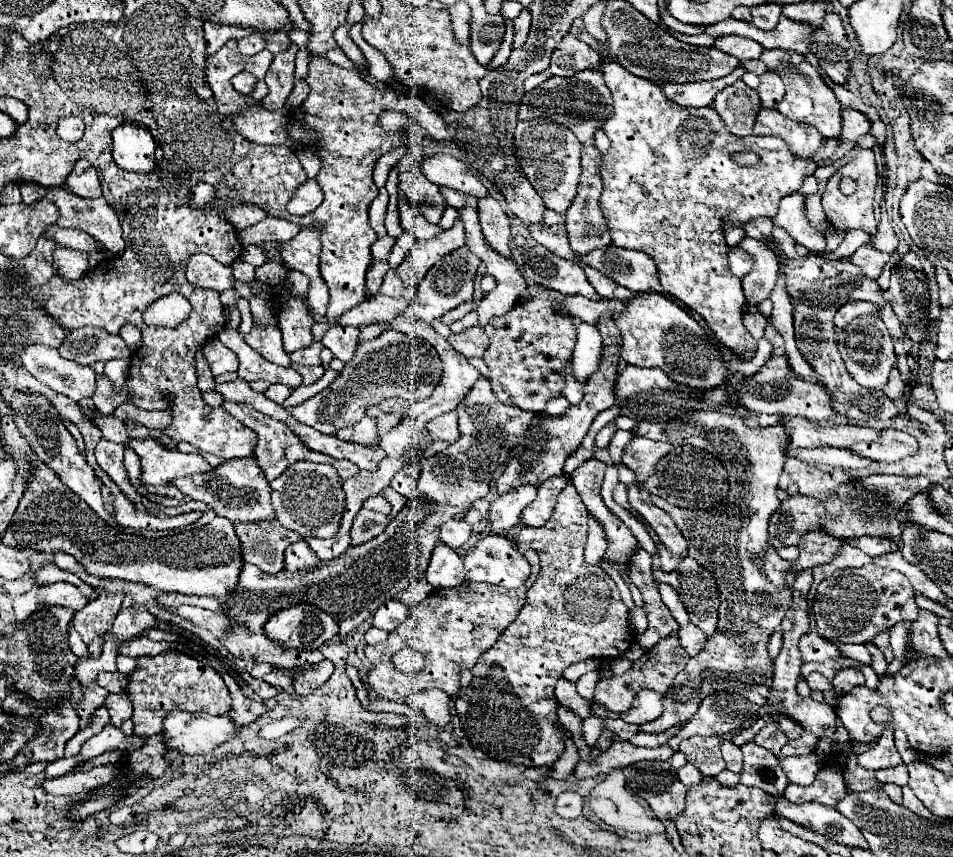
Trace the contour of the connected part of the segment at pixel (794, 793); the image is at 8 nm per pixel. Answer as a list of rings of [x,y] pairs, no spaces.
[[[830,759],[824,765],[824,771],[820,771],[820,775],[816,775],[812,785],[796,787],[794,783],[790,783],[784,791],[784,797],[788,797],[792,803],[816,801],[816,803],[822,803],[822,805],[836,807],[836,803],[840,799],[844,799],[844,795],[848,795],[848,789],[844,787],[842,779],[836,781],[834,777],[840,777],[840,771],[836,771],[834,759]]]

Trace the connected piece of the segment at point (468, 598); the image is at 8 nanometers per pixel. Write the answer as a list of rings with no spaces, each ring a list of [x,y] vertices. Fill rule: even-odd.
[[[526,551],[524,555],[531,565],[531,573],[526,583],[518,589],[504,589],[504,587],[492,587],[490,583],[462,583],[460,587],[452,587],[452,589],[436,589],[432,591],[432,595],[428,595],[428,599],[424,599],[422,603],[418,603],[416,607],[410,609],[410,615],[406,617],[404,623],[400,623],[400,627],[396,627],[388,639],[384,643],[378,645],[368,645],[366,647],[366,659],[370,663],[370,675],[368,675],[368,685],[372,689],[374,695],[392,699],[392,701],[406,701],[406,697],[414,691],[420,689],[432,689],[438,687],[442,691],[446,691],[448,695],[456,695],[458,687],[460,687],[460,677],[458,677],[458,667],[472,669],[476,661],[488,647],[492,647],[492,643],[500,637],[500,633],[516,619],[518,611],[524,605],[526,599],[526,591],[534,585],[536,577],[540,571],[540,560],[536,551]],[[404,647],[412,647],[418,649],[422,655],[426,655],[428,663],[420,673],[402,673],[398,669],[394,669],[390,657],[404,649]]]

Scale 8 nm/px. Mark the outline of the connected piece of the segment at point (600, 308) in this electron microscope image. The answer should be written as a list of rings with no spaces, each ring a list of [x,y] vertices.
[[[574,295],[574,297],[568,297],[564,301],[564,305],[560,307],[562,313],[570,313],[572,317],[578,317],[586,323],[598,323],[600,315],[604,315],[604,311],[608,311],[610,315],[616,315],[620,311],[624,311],[628,303],[626,301],[620,301],[620,299],[588,299],[588,297],[582,297],[582,295]]]

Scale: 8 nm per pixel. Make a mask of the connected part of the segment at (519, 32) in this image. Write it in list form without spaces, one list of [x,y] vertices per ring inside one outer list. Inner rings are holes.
[[[522,11],[516,19],[514,19],[514,47],[522,47],[524,39],[528,37],[530,31],[530,13]]]

